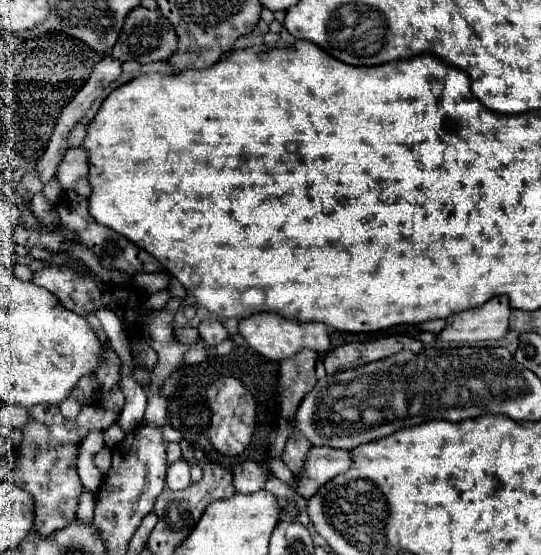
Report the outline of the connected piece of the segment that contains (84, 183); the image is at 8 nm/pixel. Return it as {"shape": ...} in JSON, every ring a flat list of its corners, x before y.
{"shape":[[83,145,71,147,61,161,57,169,57,181,63,185,67,191,77,191,79,195,89,197,91,195,91,185,89,185,89,161,87,161,87,151]]}

